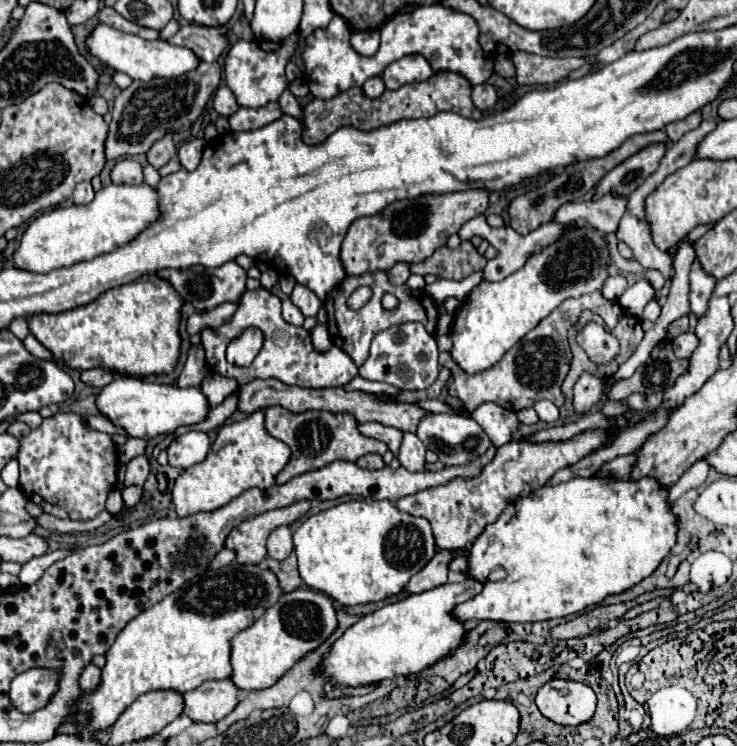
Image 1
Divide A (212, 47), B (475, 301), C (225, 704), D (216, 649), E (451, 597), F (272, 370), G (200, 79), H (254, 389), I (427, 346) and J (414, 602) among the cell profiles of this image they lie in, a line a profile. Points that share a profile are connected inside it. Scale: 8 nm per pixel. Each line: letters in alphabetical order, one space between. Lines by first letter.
A
B
C
D
E J
F
G
H
I

